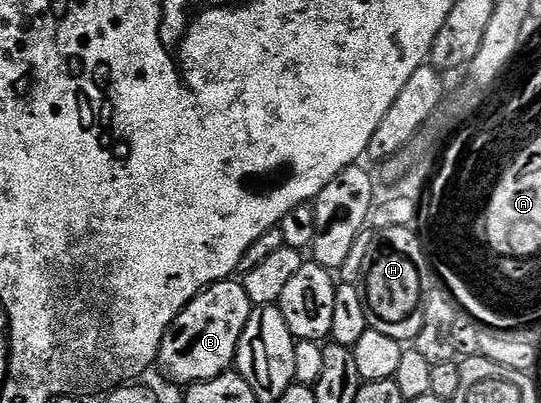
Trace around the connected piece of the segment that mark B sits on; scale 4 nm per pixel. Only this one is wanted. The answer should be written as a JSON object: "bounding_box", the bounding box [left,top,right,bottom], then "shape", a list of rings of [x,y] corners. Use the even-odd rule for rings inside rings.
{"bounding_box":[157,278,254,386],"shape":[[[230,278],[210,284],[173,320],[161,343],[157,364],[180,386],[197,384],[230,371],[237,359],[239,338],[247,326],[254,305],[247,298],[244,283]]]}

